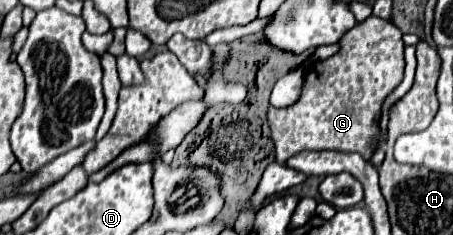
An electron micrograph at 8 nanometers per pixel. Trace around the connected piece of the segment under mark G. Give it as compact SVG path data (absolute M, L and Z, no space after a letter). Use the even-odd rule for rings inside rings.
M369 17L341 37L341 51L307 69L301 99L285 109L269 107L269 127L277 151L277 163L285 163L299 151L357 151L365 159L373 155L373 139L379 133L385 97L403 79L401 31L379 17ZM353 95L357 99L353 99Z

